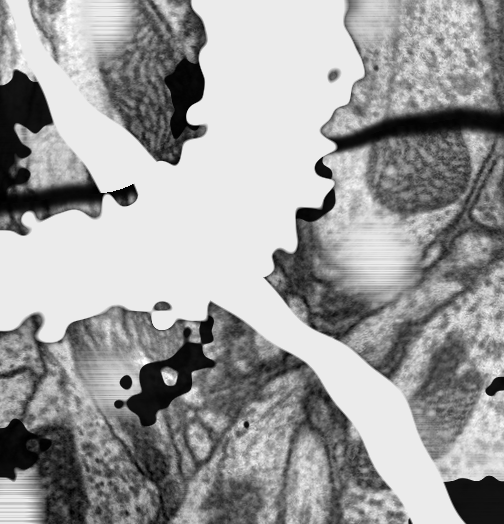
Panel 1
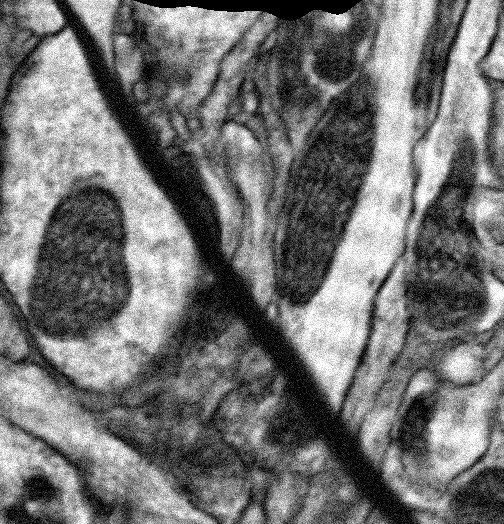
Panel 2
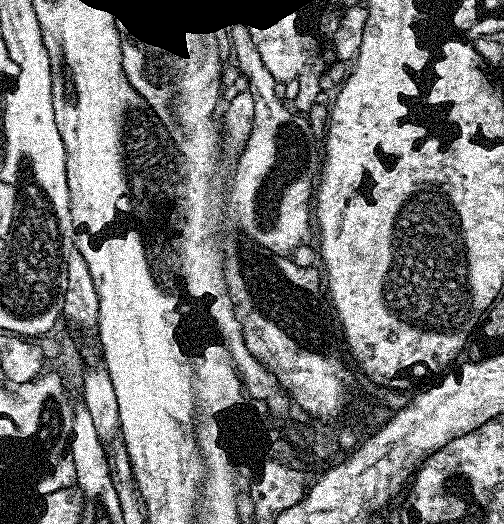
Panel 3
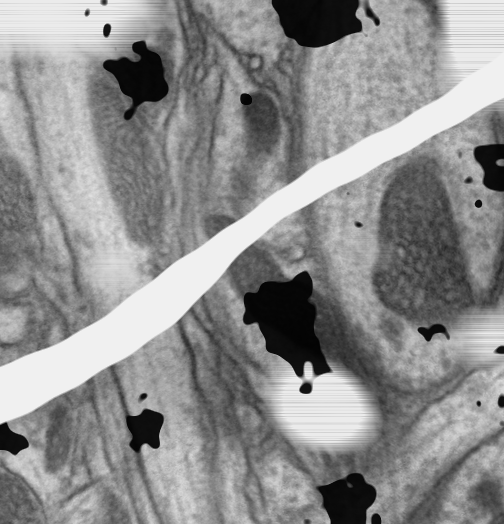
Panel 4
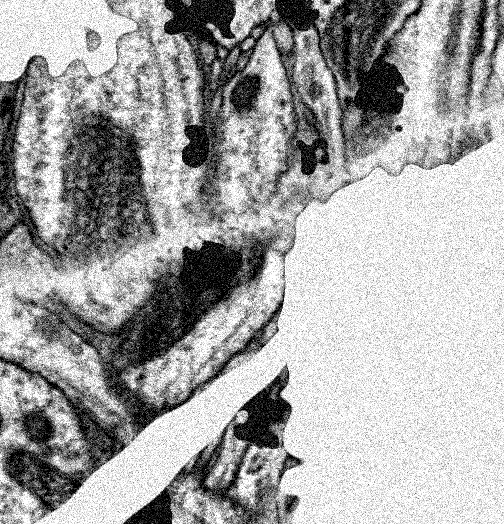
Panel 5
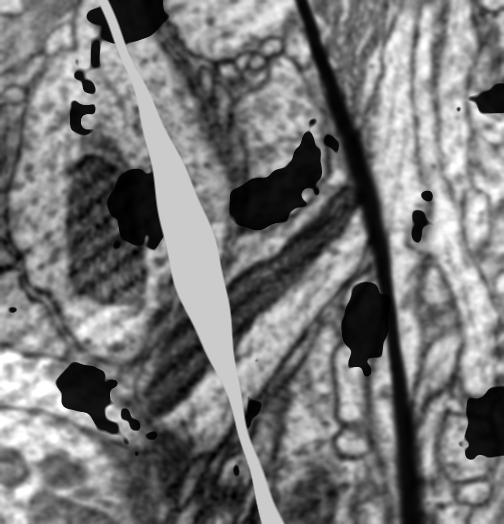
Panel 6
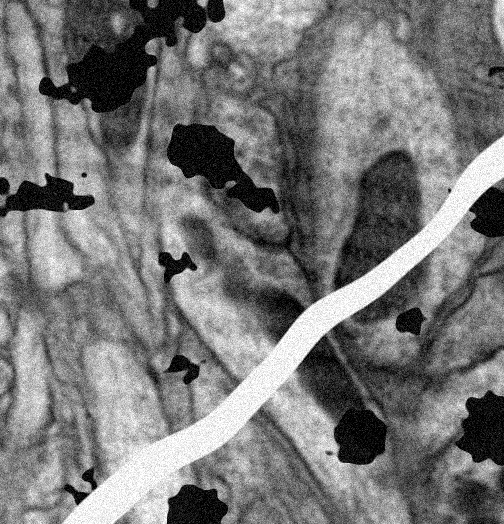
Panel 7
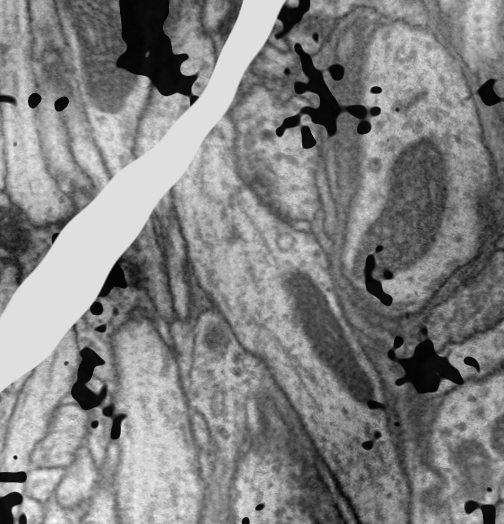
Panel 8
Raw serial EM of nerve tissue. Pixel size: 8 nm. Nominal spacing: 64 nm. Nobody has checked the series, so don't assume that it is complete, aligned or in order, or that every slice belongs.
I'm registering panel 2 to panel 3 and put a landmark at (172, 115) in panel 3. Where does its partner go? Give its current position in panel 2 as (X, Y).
(322, 109)

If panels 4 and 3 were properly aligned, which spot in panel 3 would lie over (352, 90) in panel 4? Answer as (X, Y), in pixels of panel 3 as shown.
(388, 129)

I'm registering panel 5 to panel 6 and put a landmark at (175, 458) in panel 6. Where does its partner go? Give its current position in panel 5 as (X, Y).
(124, 425)

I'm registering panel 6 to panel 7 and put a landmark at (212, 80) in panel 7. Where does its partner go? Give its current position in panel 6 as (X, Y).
(287, 70)

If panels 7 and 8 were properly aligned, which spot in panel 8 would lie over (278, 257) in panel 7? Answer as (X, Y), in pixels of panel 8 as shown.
(297, 234)

